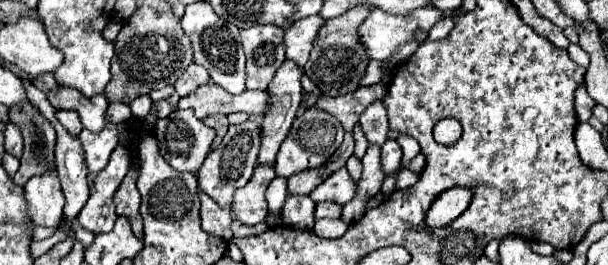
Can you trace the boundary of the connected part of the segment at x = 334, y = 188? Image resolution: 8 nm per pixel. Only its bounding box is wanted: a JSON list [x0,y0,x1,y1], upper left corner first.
[310,168,356,204]

